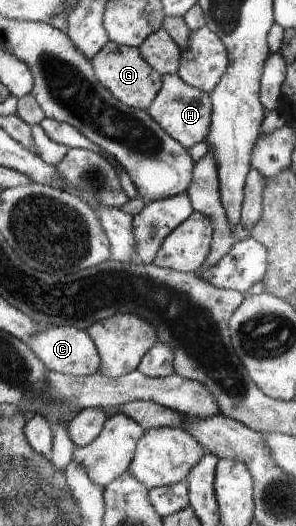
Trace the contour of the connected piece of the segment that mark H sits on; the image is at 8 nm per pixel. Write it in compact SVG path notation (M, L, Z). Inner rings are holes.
M179 73L163 77L161 93L158 94L148 111L172 138L177 139L182 146L186 147L186 150L192 150L194 146L207 142L213 122L211 94L190 86L180 78Z

